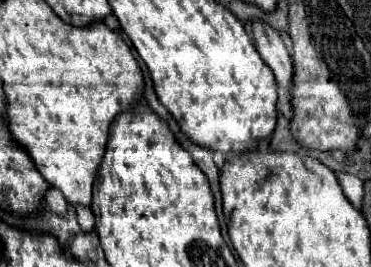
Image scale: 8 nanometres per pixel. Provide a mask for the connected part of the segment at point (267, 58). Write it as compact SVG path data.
M253 21L251 31L253 31L255 47L257 47L261 59L271 67L271 71L277 79L277 85L289 95L289 91L293 87L293 59L291 59L289 51L285 49L281 35L263 21Z

